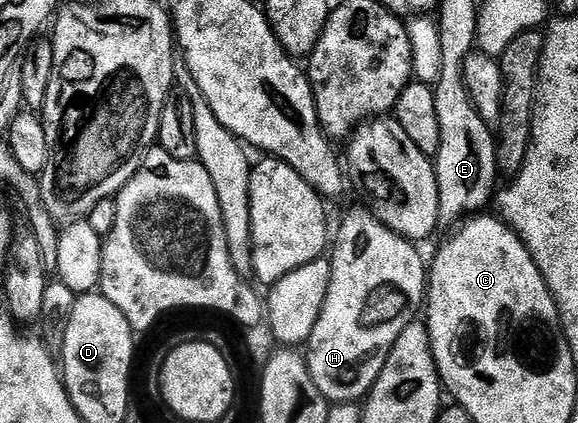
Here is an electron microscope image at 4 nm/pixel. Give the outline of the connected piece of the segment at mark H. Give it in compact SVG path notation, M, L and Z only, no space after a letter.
M362 210L349 212L339 232L336 235L334 232L333 246L329 251L329 293L325 297L321 317L317 317L317 325L313 325L313 333L305 344L309 373L317 389L321 389L323 396L332 404L359 401L366 396L389 357L389 349L393 349L393 341L397 341L401 329L405 329L405 325L412 323L418 316L415 315L418 311L420 314L427 293L429 271L425 259L423 263L419 256L420 248L389 230L370 210Z

